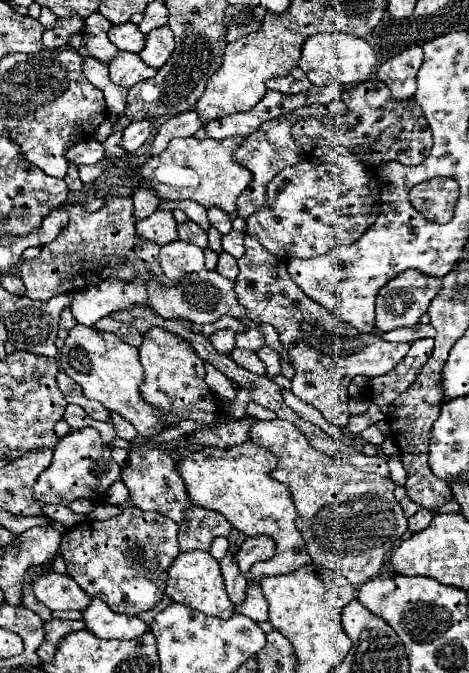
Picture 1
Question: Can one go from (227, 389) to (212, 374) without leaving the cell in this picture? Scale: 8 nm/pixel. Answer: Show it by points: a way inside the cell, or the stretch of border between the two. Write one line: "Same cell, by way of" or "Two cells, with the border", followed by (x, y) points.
Same cell, by way of (221, 381)

